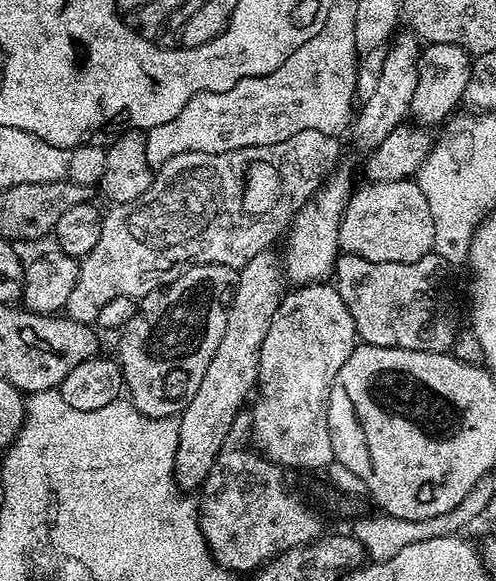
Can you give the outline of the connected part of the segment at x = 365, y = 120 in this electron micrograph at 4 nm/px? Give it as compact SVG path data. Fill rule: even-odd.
M396 33L389 42L388 56L385 57L385 66L373 96L365 100L354 115L353 130L355 126L355 134L359 138L371 138L370 140L384 138L389 136L389 132L393 132L408 121L413 91L417 88L421 42L414 33L401 33Z

